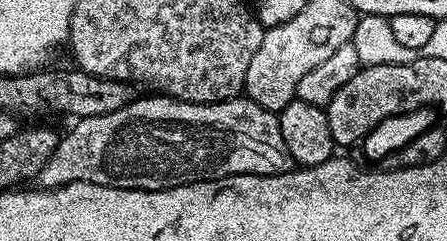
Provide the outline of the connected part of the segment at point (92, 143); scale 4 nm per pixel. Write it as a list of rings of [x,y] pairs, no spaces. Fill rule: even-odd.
[[[145,94],[145,97],[135,98],[123,110],[115,110],[112,114],[99,114],[98,116],[82,116],[76,121],[77,124],[66,136],[62,135],[55,146],[55,154],[43,166],[43,170],[38,174],[36,183],[43,188],[58,188],[60,184],[70,184],[71,182],[91,182],[99,186],[111,186],[112,188],[138,188],[139,190],[167,190],[168,188],[178,188],[187,186],[195,182],[204,180],[218,180],[228,176],[238,176],[239,174],[255,174],[256,176],[274,176],[280,172],[288,172],[291,168],[291,161],[287,154],[287,146],[283,142],[283,130],[279,130],[277,121],[278,113],[268,112],[263,106],[259,106],[254,100],[248,98],[234,98],[215,102],[214,104],[192,104],[186,100],[174,100],[171,96],[160,94]]]

